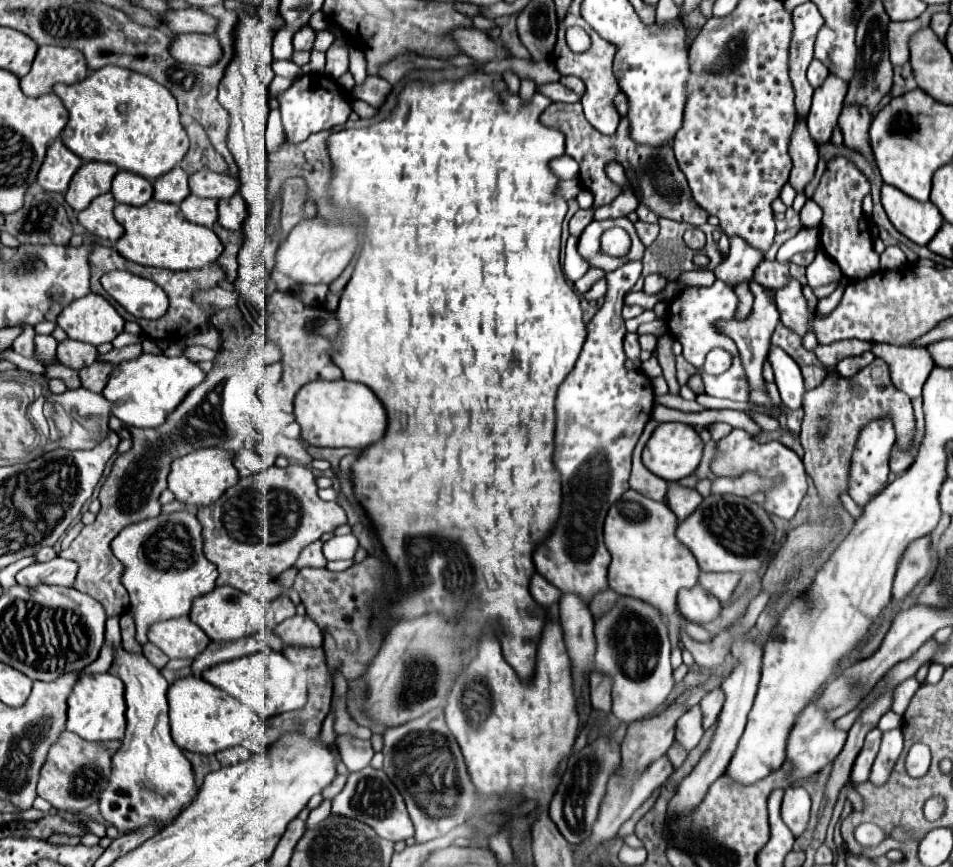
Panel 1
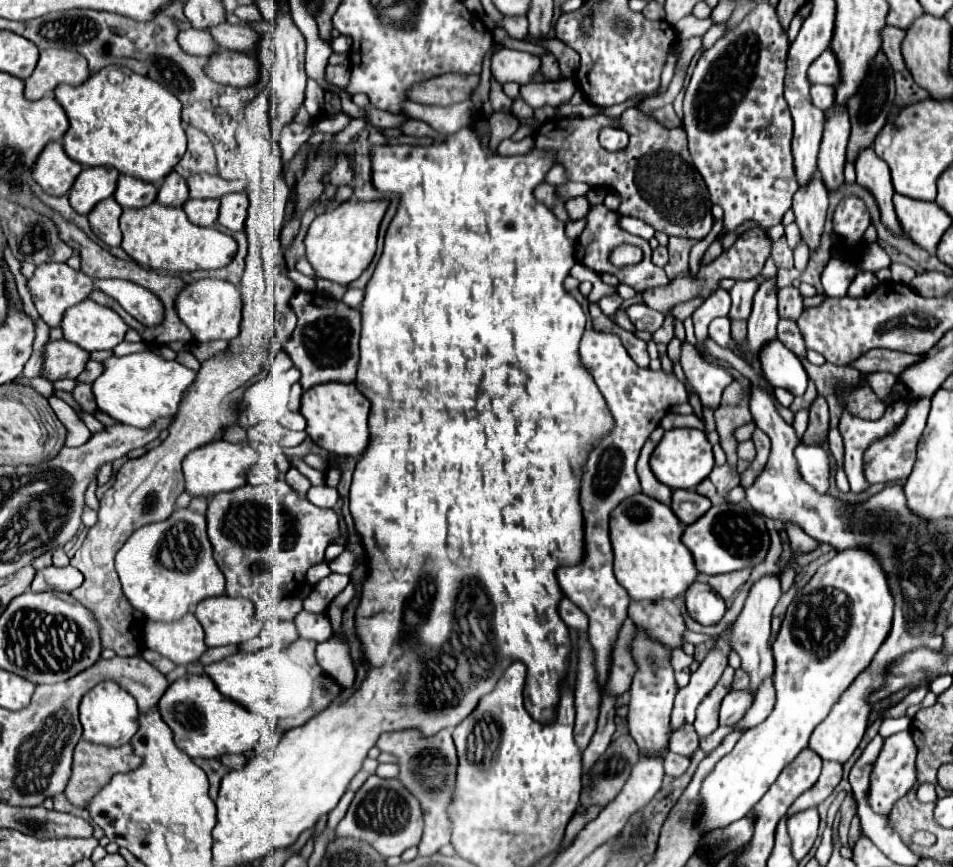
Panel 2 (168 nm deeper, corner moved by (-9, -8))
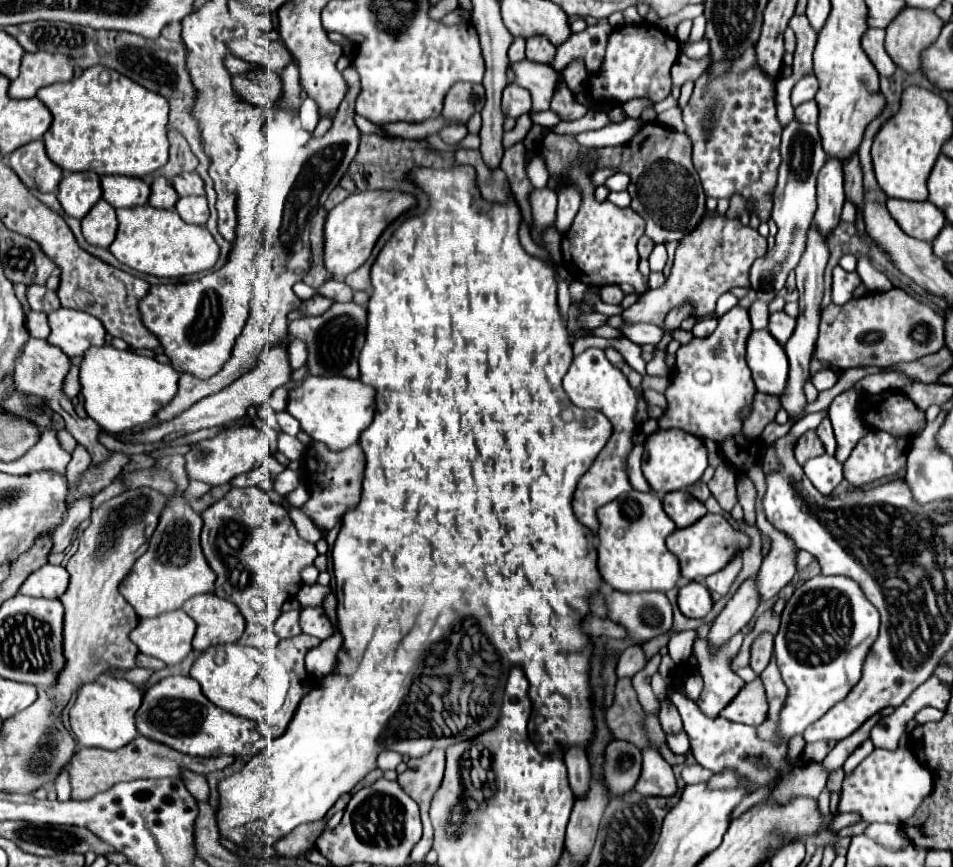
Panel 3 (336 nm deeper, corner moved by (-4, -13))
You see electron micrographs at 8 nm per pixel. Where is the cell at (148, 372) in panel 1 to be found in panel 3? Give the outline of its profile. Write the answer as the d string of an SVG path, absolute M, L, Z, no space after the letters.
M113 346L89 348L83 356L79 376L85 412L105 432L121 432L151 422L155 414L175 398L179 382L173 366L133 352L121 352Z

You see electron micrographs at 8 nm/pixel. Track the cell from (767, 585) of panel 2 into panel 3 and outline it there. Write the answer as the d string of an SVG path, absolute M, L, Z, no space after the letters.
M757 506L757 526L761 532L767 532L767 536L773 540L771 552L763 558L761 570L755 578L757 594L759 594L761 602L765 602L765 600L777 596L779 590L785 588L791 582L791 578L795 576L795 572L797 572L795 550L797 548L789 538L785 538L783 532L779 532L767 524L759 506Z

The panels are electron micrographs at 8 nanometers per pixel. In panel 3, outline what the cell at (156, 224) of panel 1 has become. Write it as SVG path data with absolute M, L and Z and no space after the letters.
M153 206L119 208L119 232L109 246L111 254L125 266L159 278L177 278L211 270L219 260L219 246L205 226L187 224L177 212L157 210Z

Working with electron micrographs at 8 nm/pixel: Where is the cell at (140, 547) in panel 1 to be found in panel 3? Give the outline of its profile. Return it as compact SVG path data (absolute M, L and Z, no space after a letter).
M175 496L167 502L159 526L151 536L149 550L137 558L133 568L127 572L119 584L121 596L135 608L137 616L153 618L171 610L179 610L185 600L197 594L211 594L215 590L215 572L209 568L199 534L203 520L181 496Z

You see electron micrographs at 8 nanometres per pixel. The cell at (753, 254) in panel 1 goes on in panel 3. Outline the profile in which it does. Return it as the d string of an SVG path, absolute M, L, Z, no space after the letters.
M737 304L719 318L719 326L709 338L693 338L689 344L683 344L677 350L675 376L671 376L671 386L665 392L669 406L659 418L659 428L663 430L681 428L693 436L715 440L723 456L741 472L759 460L761 446L759 440L743 438L739 418L741 408L751 404L755 394L751 370L745 362L745 342L749 334L749 312Z

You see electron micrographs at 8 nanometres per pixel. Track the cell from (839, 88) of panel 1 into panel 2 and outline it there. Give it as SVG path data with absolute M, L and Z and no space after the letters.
M834 105L826 113L826 127L818 153L818 171L828 191L836 191L844 183L848 135L850 135L848 111L846 107Z

